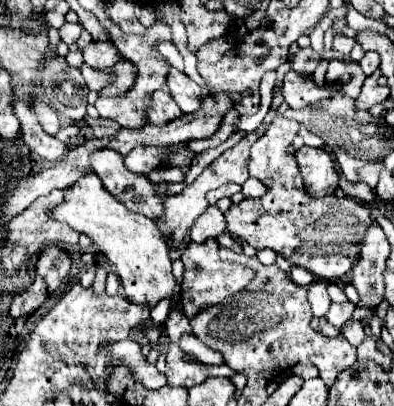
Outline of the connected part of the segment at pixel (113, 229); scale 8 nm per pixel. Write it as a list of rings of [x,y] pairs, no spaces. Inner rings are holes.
[[[89,173],[73,183],[65,193],[65,201],[51,211],[51,217],[55,221],[67,223],[75,231],[85,233],[95,241],[107,261],[117,267],[115,271],[121,279],[123,293],[131,303],[147,305],[149,309],[153,309],[161,299],[173,297],[177,281],[171,273],[169,247],[165,245],[163,233],[159,231],[157,223],[149,217],[127,211],[103,189],[103,183],[99,181],[99,177],[95,177],[95,173]]]

